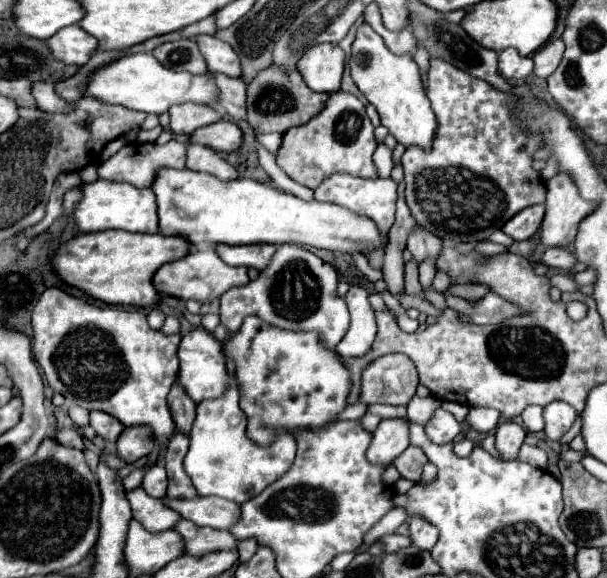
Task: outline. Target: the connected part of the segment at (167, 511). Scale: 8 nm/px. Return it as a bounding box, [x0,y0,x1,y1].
[127,486,181,532]

